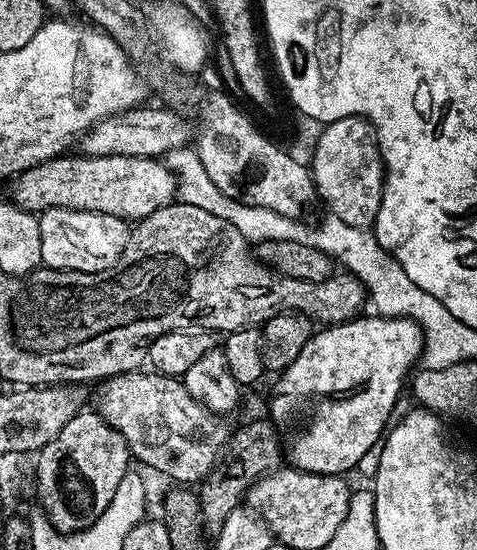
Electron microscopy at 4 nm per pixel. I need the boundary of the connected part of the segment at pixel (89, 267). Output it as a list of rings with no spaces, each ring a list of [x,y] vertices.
[[[52,208],[42,211],[38,223],[40,224],[40,256],[42,257],[42,266],[51,270],[75,270],[76,272],[100,272],[104,268],[112,268],[122,251],[122,245],[126,243],[128,226],[125,221],[116,216],[108,216],[100,212],[88,212],[87,210],[65,210],[64,208]]]

